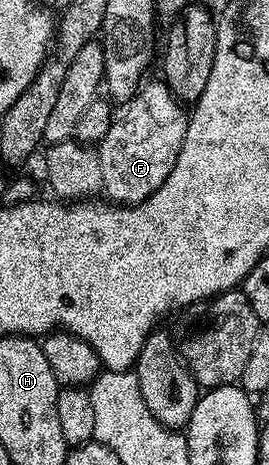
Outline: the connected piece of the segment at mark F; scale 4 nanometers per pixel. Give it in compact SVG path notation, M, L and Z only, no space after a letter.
M147 81L138 93L121 107L122 115L111 124L102 138L102 143L96 146L102 173L102 190L105 197L115 204L136 206L139 202L148 200L164 180L168 180L168 172L176 164L176 156L180 156L180 148L184 144L184 132L188 110L183 103L174 97L165 81Z

